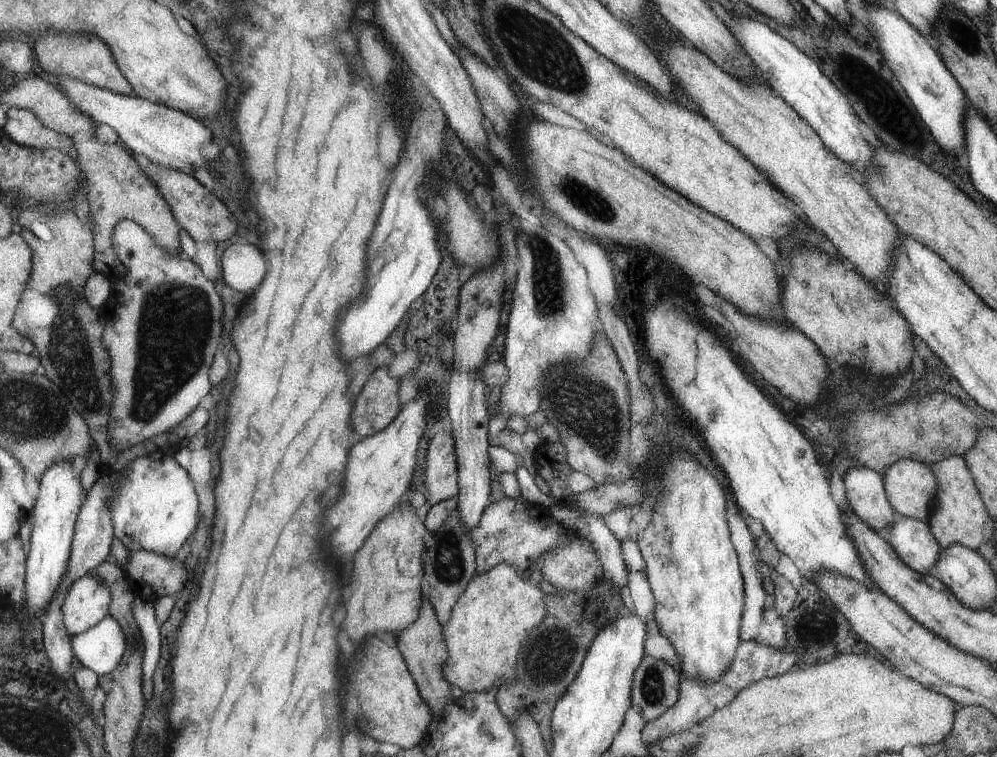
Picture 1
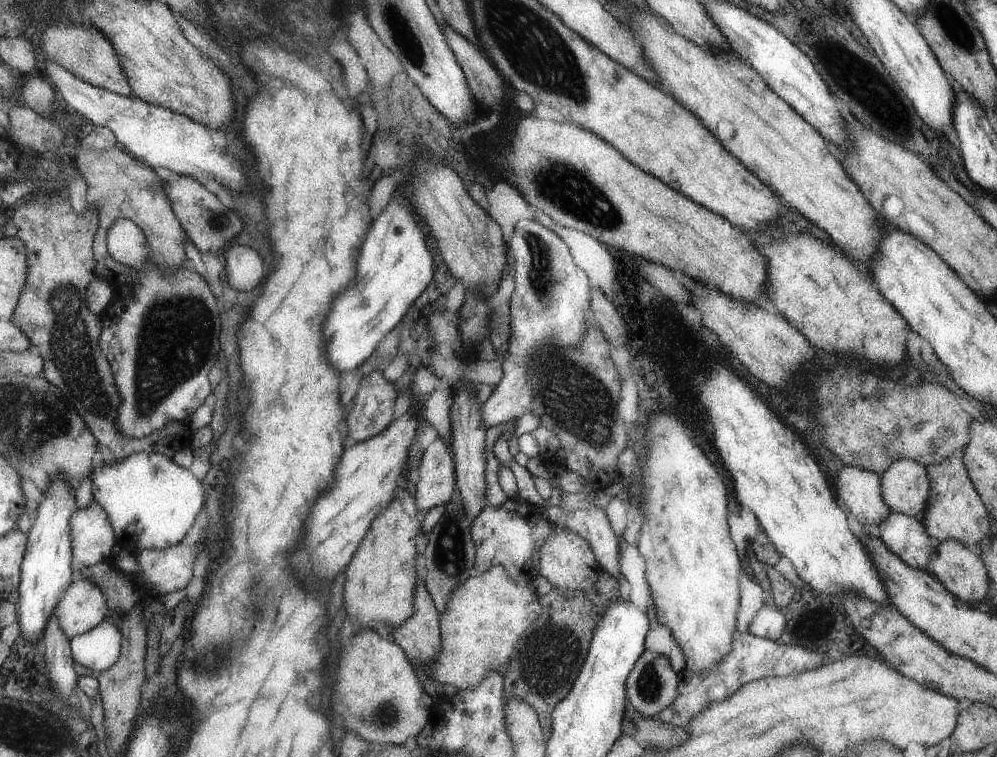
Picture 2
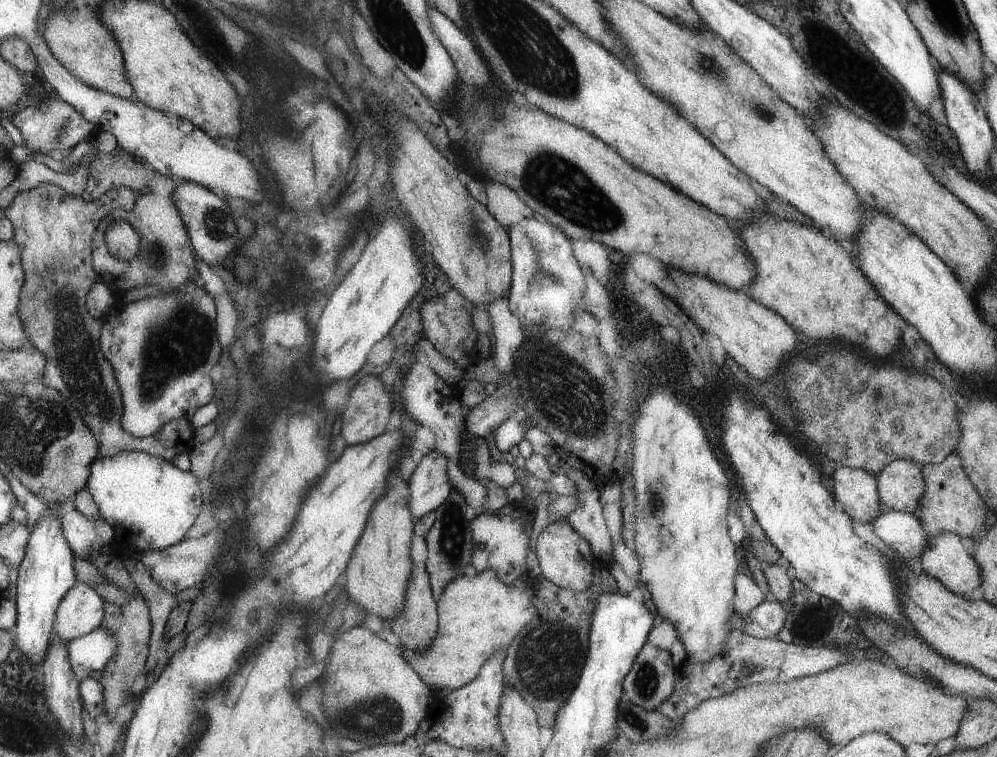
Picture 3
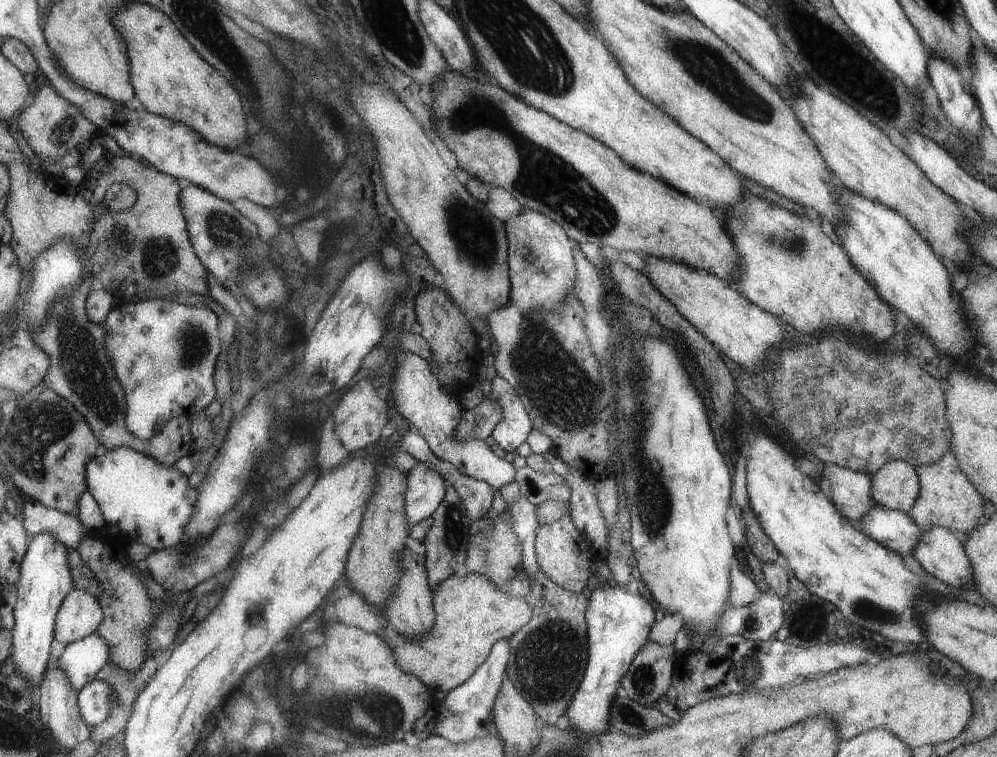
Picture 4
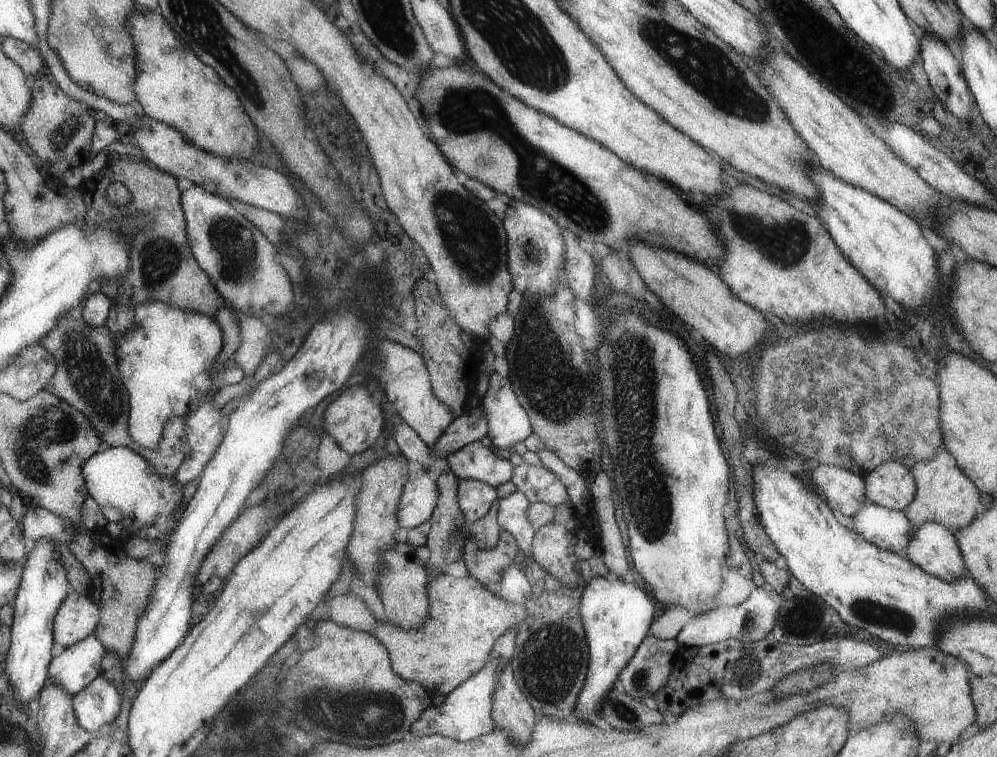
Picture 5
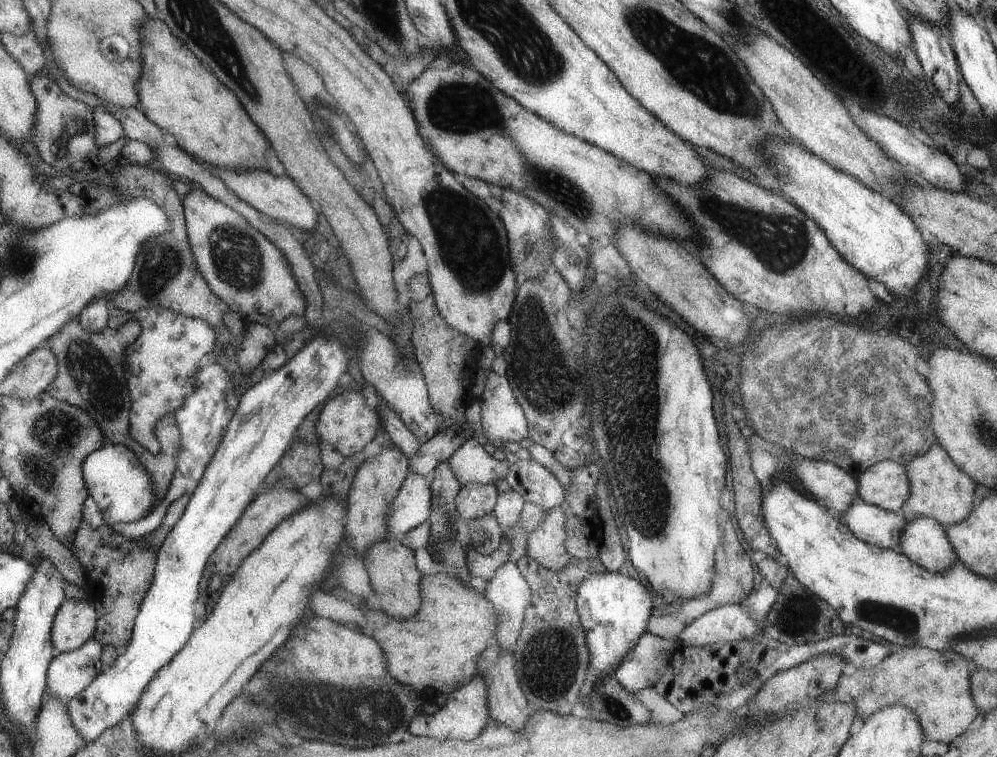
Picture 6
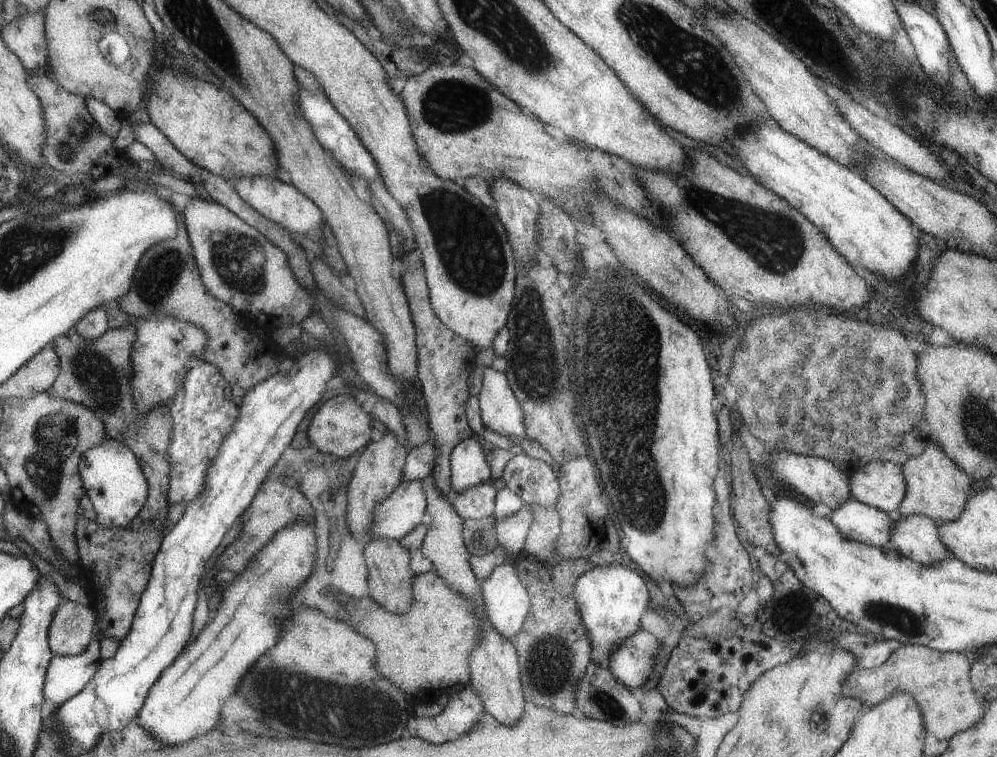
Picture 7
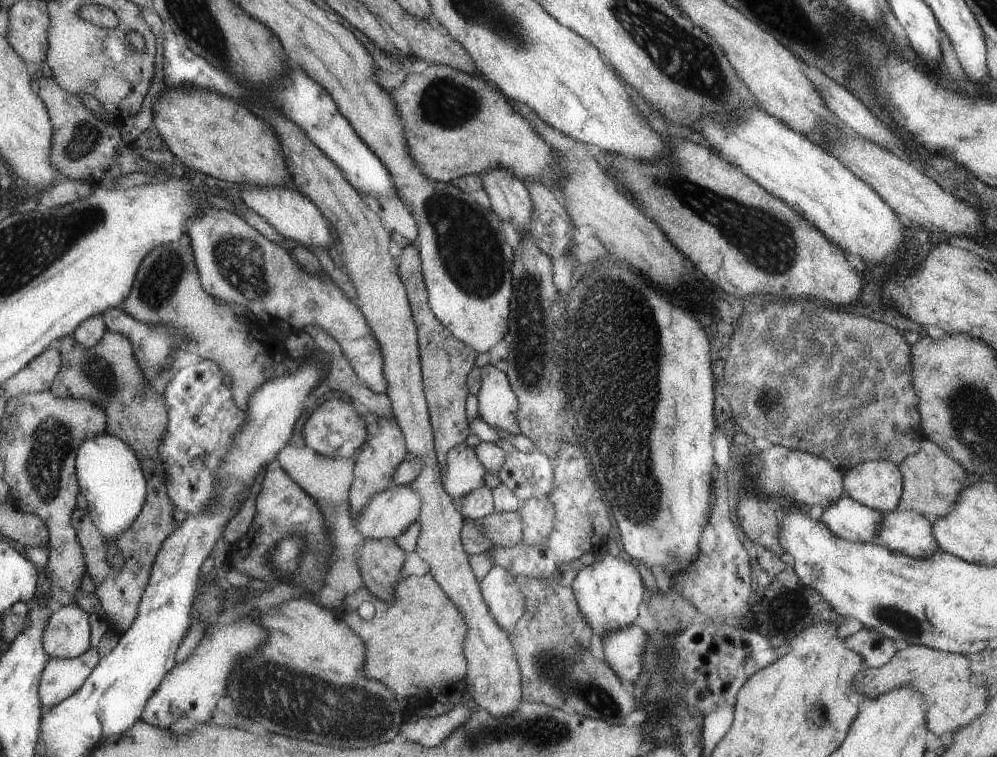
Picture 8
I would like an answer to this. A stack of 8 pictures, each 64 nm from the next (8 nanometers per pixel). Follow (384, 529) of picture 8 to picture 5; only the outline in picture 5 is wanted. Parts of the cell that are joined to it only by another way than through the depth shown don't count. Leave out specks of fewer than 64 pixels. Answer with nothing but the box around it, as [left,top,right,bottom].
[400,469,440,530]

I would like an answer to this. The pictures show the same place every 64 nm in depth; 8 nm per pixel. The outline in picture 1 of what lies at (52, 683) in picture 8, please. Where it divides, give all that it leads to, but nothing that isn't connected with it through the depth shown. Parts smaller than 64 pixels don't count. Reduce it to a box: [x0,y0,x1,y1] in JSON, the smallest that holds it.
[72,614,125,676]

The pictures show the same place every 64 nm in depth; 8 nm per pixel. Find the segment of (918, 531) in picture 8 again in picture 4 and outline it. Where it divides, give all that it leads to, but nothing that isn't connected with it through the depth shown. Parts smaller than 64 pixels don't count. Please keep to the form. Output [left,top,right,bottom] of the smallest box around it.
[911,526,974,588]

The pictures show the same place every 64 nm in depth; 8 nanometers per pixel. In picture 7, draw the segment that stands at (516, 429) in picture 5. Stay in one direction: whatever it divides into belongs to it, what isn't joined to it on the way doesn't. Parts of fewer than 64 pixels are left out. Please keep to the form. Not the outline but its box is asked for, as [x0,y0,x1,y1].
[478,367,524,438]

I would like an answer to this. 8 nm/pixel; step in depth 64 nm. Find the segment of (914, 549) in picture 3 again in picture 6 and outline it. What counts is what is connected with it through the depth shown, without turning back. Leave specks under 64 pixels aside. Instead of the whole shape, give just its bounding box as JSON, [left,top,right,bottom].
[838,499,908,549]

